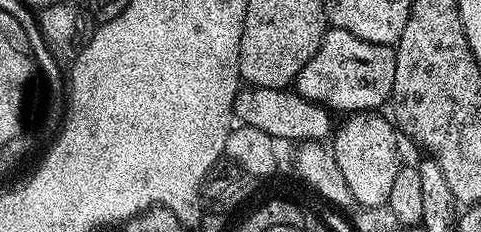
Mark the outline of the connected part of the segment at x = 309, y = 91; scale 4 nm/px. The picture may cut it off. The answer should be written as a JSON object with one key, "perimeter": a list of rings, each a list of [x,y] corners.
{"perimeter":[[[329,28],[324,32],[318,52],[314,52],[314,56],[306,60],[306,68],[298,72],[294,90],[332,112],[376,112],[383,102],[385,105],[391,99],[395,63],[396,52],[392,46],[373,44],[345,30]]]}

